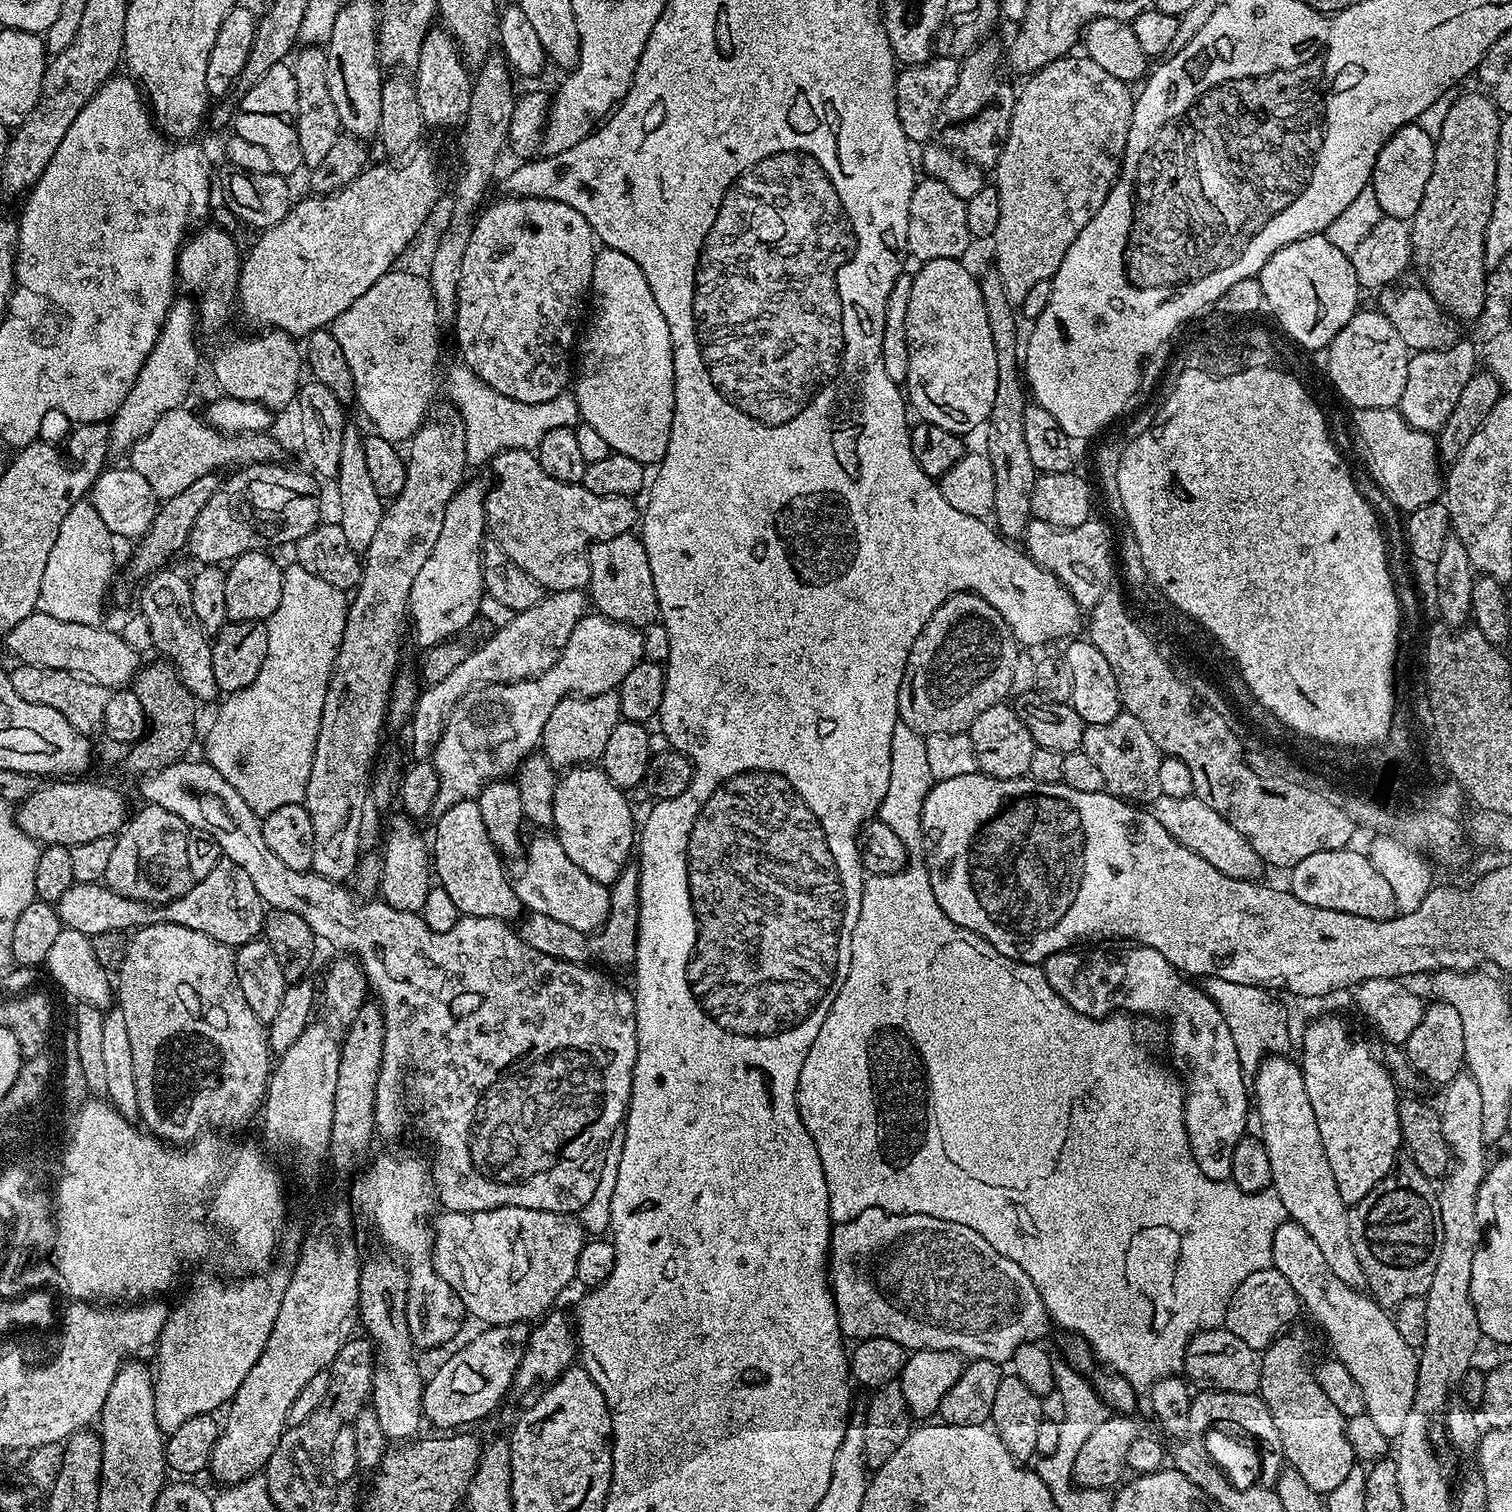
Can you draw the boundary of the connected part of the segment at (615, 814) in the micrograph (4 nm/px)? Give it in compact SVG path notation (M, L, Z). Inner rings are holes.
M577 766L569 768L559 777L554 794L554 835L560 841L562 850L566 850L566 858L578 866L594 882L613 885L617 878L629 867L628 855L633 855L634 845L638 840L638 820L632 817L632 808L628 805L625 789L614 786L610 778L599 766Z

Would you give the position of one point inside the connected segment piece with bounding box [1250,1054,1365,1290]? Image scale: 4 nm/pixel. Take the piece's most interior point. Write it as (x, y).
(1301, 1176)

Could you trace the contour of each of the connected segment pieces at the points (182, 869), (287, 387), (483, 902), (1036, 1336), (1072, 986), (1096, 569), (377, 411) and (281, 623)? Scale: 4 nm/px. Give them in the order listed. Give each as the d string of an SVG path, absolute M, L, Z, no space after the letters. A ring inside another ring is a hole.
M145 803L143 807L144 809L137 816L135 813L125 823L119 836L115 839L114 854L110 856L110 863L106 866L103 883L113 888L118 894L138 902L157 906L169 904L171 900L182 898L182 894L186 894L186 890L190 890L194 883L190 874L190 862L186 855L189 826L186 822L182 822L182 818L178 814L170 814L170 810L162 810L162 806Z
M264 330L260 336L248 336L245 340L232 340L216 352L212 360L212 372L223 395L261 404L263 408L277 410L297 399L302 383L302 348L283 330Z
M463 800L448 807L446 811L439 813L438 822L434 830L434 842L430 846L433 861L433 871L440 887L442 887L451 899L454 906L463 916L470 917L498 917L508 923L517 923L524 914L524 907L517 896L515 885L508 880L502 863L500 853L493 846L493 840L489 836L489 831L483 825L481 808L477 806L475 800Z
M881 1208L862 1210L858 1218L845 1224L836 1224L832 1230L830 1246L828 1247L828 1279L832 1286L832 1297L836 1303L837 1320L841 1333L853 1341L866 1339L888 1338L900 1343L907 1350L921 1352L922 1350L946 1350L957 1352L961 1358L973 1360L989 1360L998 1365L1011 1361L1014 1350L1023 1344L1043 1341L1044 1335L1050 1329L1048 1311L1044 1305L1044 1297L1040 1296L1036 1287L1030 1282L1030 1276L1018 1266L1018 1262L1010 1262L1004 1254L998 1254L978 1230L970 1230L966 1226L948 1224L945 1220L930 1218L930 1214L906 1214L905 1212L887 1212Z
M1132 946L1129 952L1119 956L1116 952L1076 952L1075 947L1050 954L1043 962L1044 977L1057 994L1078 1014L1101 1017L1113 1014L1135 1014L1137 1017L1161 1016L1168 1023L1168 1052L1172 1055L1171 1067L1180 1077L1184 1086L1184 1132L1188 1135L1188 1145L1194 1162L1202 1174L1211 1180L1226 1180L1232 1175L1230 1162L1234 1158L1234 1146L1249 1131L1250 1088L1244 1079L1246 1073L1238 1058L1234 1038L1226 1018L1218 1006L1209 998L1207 991L1200 988L1180 969L1175 968L1158 950L1147 946Z
M1033 518L1028 521L1028 528L1022 537L1023 547L1032 561L1059 578L1074 602L1084 610L1090 610L1094 602L1098 602L1098 598L1102 598L1102 594L1113 583L1112 536L1108 533L1107 526L1096 519L1089 518L1082 522L1082 526L1073 528L1055 528Z
M401 274L400 304L388 304L395 298L396 288L387 284L370 286L358 302L338 314L330 330L342 345L342 354L346 354L346 362L354 374L356 400L376 427L375 435L393 442L408 442L437 399L442 321L432 288L423 275Z
M298 563L289 564L290 566L287 565L284 568L282 598L278 602L278 610L274 610L274 614L266 622L268 626L266 662L262 662L262 670L258 670L258 678L254 678L254 682L250 682L250 686L246 686L246 690L233 692L225 699L228 701L221 706L220 713L217 714L216 721L213 722L212 729L209 730L208 737L204 740L204 753L202 753L203 759L212 764L214 770L218 770L218 774L222 774L222 778L226 778L226 782L230 782L230 786L234 786L234 790L238 790L238 794L242 794L242 798L246 798L246 806L250 806L250 810L254 810L261 818L278 810L278 806L298 804L304 799L306 782L310 778L310 766L318 742L318 726L322 722L322 702L326 702L326 690L332 677L332 667L336 664L336 655L342 642L342 630L346 626L346 614L349 606L349 601L341 589L330 586L330 582L322 582L322 578L314 578L314 574L310 574L310 570L306 570Z

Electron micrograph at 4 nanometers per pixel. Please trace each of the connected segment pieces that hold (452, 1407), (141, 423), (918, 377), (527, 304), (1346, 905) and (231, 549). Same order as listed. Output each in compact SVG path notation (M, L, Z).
M527 1323L522 1324L494 1324L488 1327L485 1327L484 1332L480 1332L476 1337L473 1338L469 1344L464 1344L460 1349L457 1350L456 1353L453 1354L449 1360L444 1360L440 1364L440 1369L437 1370L436 1373L431 1377L430 1375L427 1377L426 1383L424 1385L424 1410L422 1413L423 1419L425 1421L428 1420L433 1424L436 1428L448 1428L444 1430L460 1430L465 1426L472 1426L468 1424L476 1424L479 1420L484 1420L488 1415L491 1414L492 1411L495 1410L496 1407L499 1406L500 1403L504 1400L504 1395L509 1395L512 1392L512 1383L514 1382L514 1374L518 1370L518 1366L522 1362L522 1356L526 1354L526 1348L528 1346L528 1336L530 1333L530 1328Z
M183 298L177 299L166 316L166 322L160 331L154 350L148 355L144 369L138 374L126 402L116 411L110 421L110 444L113 449L127 453L136 441L170 410L181 407L192 388L192 379L196 376L196 367L200 364L200 352L196 349L196 320L198 308Z
M934 258L925 260L919 265L920 269L912 276L910 286L910 306L906 306L906 338L910 350L910 374L906 381L906 400L914 409L921 421L934 426L942 426L942 430L950 430L961 434L969 434L976 427L987 425L990 406L994 406L994 393L998 387L998 358L994 354L994 338L990 334L990 322L986 318L986 302L982 302L982 290L980 280L972 277L970 269L960 260L950 258Z
M505 195L504 200L496 200L492 205L489 203L477 215L473 225L470 238L466 242L466 258L462 258L462 278L460 279L460 289L456 299L456 344L460 347L460 352L464 355L463 363L486 386L498 390L498 394L506 394L506 398L514 398L523 404L537 404L538 402L550 402L558 394L562 394L570 384L568 371L573 371L574 364L568 361L568 355L573 355L578 344L578 332L576 336L575 316L579 314L580 307L584 304L584 296L589 295L592 286L592 275L594 274L594 258L598 251L597 241L594 239L592 227L574 210L574 206L566 206L560 200L547 200L541 196L510 196Z
M1355 847L1339 848L1338 850L1326 850L1318 854L1310 854L1310 858L1302 858L1290 870L1292 884L1290 890L1306 906L1318 906L1322 910L1342 910L1346 914L1358 914L1362 918L1374 918L1375 920L1391 920L1398 912L1398 901L1386 879L1375 869L1369 857L1362 851L1355 852Z
M283 463L249 464L241 467L229 480L225 479L220 489L206 502L202 514L198 514L198 522L194 522L194 530L190 530L190 538L186 545L189 552L197 561L197 565L223 565L238 559L247 552L273 550L279 544L291 545L301 540L310 530L314 530L321 523L320 500L316 497L317 477L311 471L295 472L292 468L283 468Z

